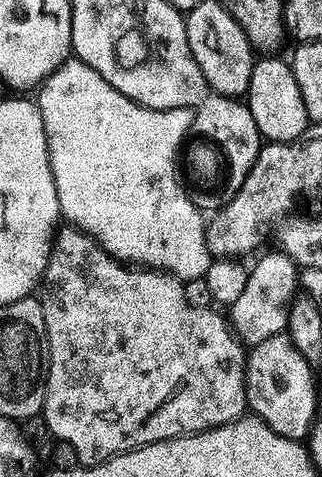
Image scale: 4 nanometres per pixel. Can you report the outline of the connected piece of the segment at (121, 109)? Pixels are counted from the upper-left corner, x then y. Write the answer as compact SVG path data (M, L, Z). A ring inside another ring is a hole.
M75 59L62 62L39 86L39 93L38 104L42 111L42 123L46 127L48 154L50 155L50 163L52 164L54 183L58 191L61 218L67 224L76 226L83 233L90 234L109 255L115 257L121 263L127 263L132 267L143 267L145 269L154 269L162 273L168 273L185 283L191 283L191 281L196 280L199 282L201 279L204 279L208 268L210 268L214 260L204 238L206 221L205 218L200 218L200 213L196 210L195 203L188 198L188 193L184 190L185 182L182 180L181 170L179 168L176 170L176 161L178 165L182 157L182 146L186 141L184 136L189 136L192 127L193 110L148 109L145 105L134 103L129 97L122 95L122 91L110 87L110 83L106 83L106 79L102 79L102 75L98 75L98 71L94 71L94 67L90 67L86 63Z

